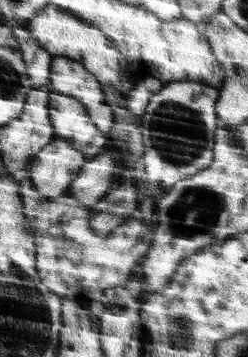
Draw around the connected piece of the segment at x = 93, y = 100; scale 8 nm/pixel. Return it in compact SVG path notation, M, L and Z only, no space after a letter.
M53 56L50 69L50 87L58 93L81 100L86 107L90 107L90 119L94 119L94 123L98 123L98 127L108 133L114 123L113 111L107 104L102 83L81 63L64 56Z

